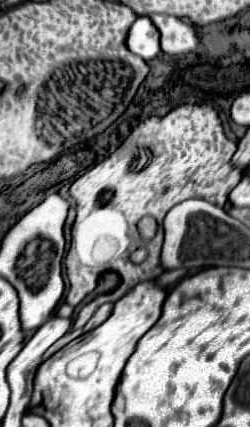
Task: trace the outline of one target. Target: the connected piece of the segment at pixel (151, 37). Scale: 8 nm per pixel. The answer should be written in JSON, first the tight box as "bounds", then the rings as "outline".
{"bounds":[126,17,160,61],"outline":[[[136,17],[128,31],[126,47],[144,61],[150,61],[160,53],[160,33],[148,17]]]}

